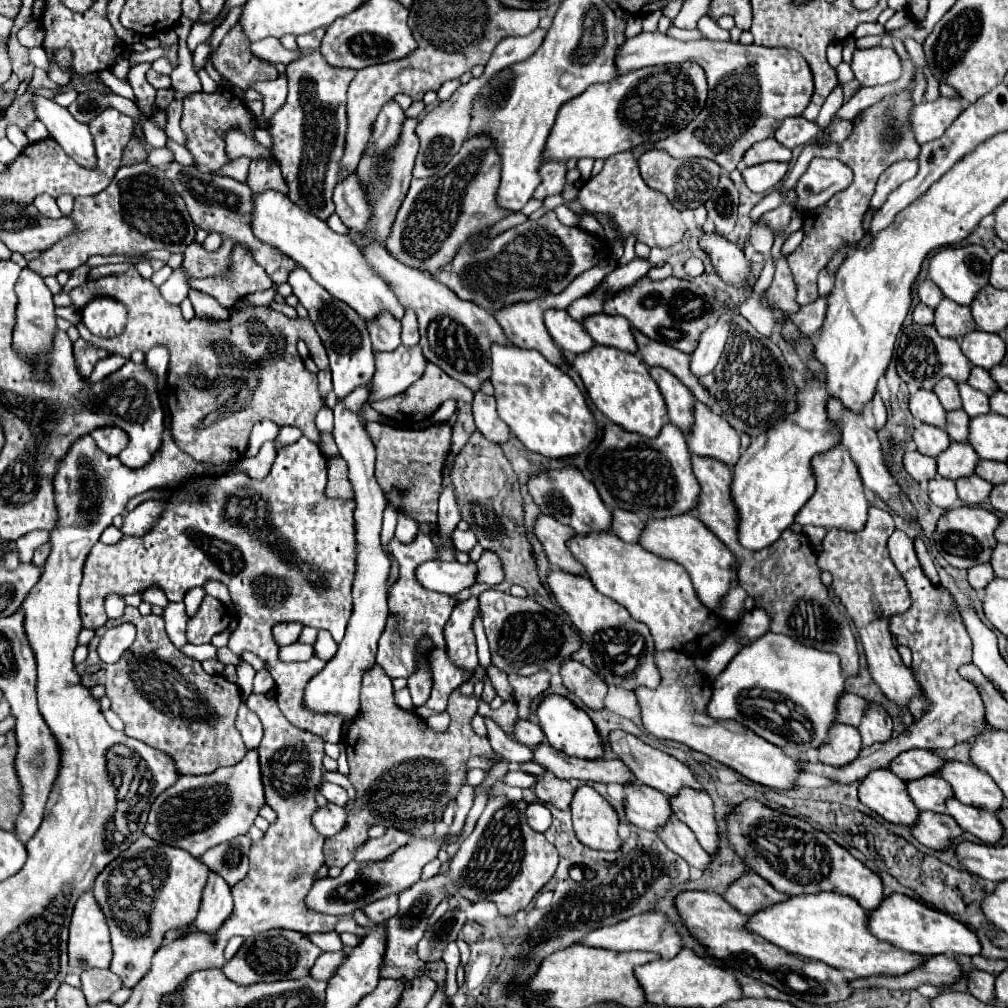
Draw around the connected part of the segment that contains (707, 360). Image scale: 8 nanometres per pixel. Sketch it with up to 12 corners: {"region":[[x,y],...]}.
{"region":[[727,316],[711,324],[691,354],[701,378],[717,366],[727,334]]}

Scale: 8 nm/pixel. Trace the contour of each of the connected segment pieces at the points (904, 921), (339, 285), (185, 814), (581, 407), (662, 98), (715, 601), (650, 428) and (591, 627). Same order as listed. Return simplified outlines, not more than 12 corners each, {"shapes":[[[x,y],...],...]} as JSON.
{"shapes":[[[905,894],[885,896],[867,928],[905,952],[981,950],[959,920]],[[275,190],[251,228],[361,318],[405,310],[347,236]],[[259,750],[181,776],[145,834],[201,856],[247,834],[263,804]],[[491,346],[497,412],[529,450],[581,452],[585,396],[537,350]],[[695,62],[633,70],[565,102],[543,160],[655,144],[707,100]],[[691,512],[647,518],[639,544],[679,562],[709,610],[733,554]],[[595,344],[571,366],[611,422],[651,438],[665,402],[637,354]],[[547,574],[607,684],[657,688],[653,638],[587,576]]]}

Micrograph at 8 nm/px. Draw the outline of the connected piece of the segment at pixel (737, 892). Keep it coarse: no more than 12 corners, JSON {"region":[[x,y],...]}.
{"region":[[743,872],[723,892],[741,914],[785,900],[755,872]]}

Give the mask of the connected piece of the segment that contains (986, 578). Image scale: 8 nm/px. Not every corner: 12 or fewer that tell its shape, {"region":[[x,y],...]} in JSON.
{"region":[[991,564],[969,568],[969,584],[983,590],[993,578]]}

